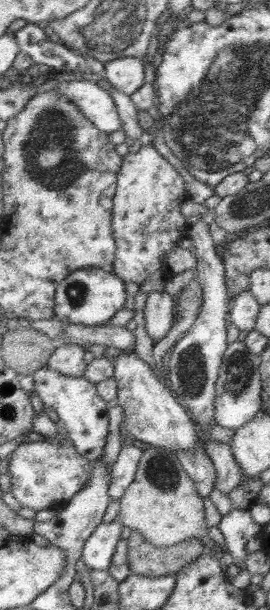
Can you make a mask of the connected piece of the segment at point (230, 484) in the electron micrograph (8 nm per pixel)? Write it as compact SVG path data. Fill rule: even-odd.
M212 439L205 442L204 446L207 455L212 459L217 474L215 487L228 495L241 483L244 476L243 470L235 461L229 443L221 443Z

